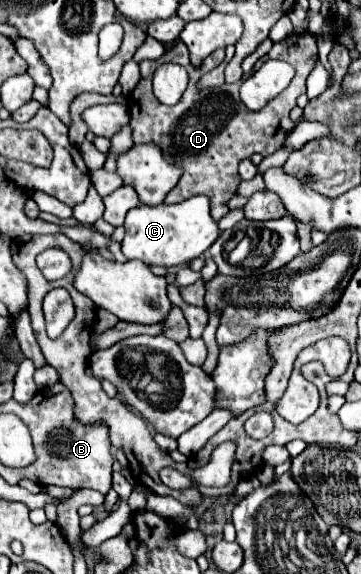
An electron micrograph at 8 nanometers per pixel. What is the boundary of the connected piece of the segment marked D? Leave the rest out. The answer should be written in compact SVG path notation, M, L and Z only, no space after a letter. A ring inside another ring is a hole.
M309 32L289 34L289 38L273 44L269 58L281 58L289 64L295 64L297 74L287 90L283 90L279 96L269 100L267 106L263 106L257 112L249 110L241 102L239 82L225 84L225 86L213 90L213 94L203 94L201 90L197 90L197 80L223 62L223 58L225 58L223 48L215 50L201 64L201 68L195 68L189 62L189 54L185 50L183 42L177 42L173 48L169 48L159 60L143 60L141 62L141 80L139 80L137 88L129 94L129 104L127 104L127 108L131 112L133 142L135 144L159 142L165 158L169 158L171 162L177 162L177 166L181 166L185 170L185 174L181 176L181 182L175 186L173 192L167 194L165 202L175 204L189 196L205 194L211 200L213 218L217 218L217 220L223 218L229 212L227 202L237 194L237 186L241 182L239 170L237 170L239 162L243 158L253 156L255 152L273 154L275 150L279 150L285 144L287 134L293 130L289 112L295 108L295 100L301 94L305 94L305 82L313 70L313 64L317 62L317 54L319 54L317 38ZM165 62L181 64L189 72L189 86L183 92L183 98L179 100L179 104L175 104L175 106L161 104L155 98L153 88L151 88L151 80L153 80L153 72L155 72L157 64L165 64Z

